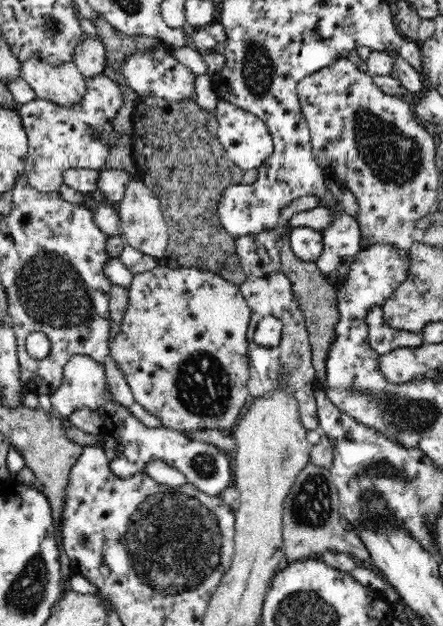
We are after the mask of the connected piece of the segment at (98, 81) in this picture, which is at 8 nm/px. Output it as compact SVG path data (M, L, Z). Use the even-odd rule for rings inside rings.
M104 72L85 78L84 96L72 106L61 106L44 99L33 99L20 104L23 127L28 137L28 154L24 174L29 185L45 193L59 192L63 174L68 169L101 170L108 158L110 149L97 138L97 132L105 131L115 120L117 111L123 105L123 90Z

